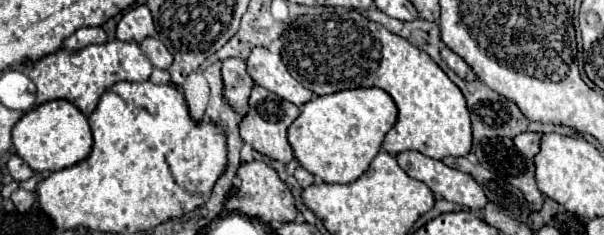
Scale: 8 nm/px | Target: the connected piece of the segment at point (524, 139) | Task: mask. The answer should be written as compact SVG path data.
M520 133L514 137L514 145L526 157L534 157L540 151L540 133Z

